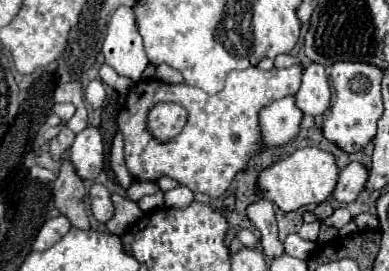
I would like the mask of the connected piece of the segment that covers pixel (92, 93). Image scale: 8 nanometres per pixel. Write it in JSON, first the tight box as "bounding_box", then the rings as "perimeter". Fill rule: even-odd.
{"bounding_box":[86,80,104,108],"perimeter":[[[92,80],[88,86],[86,86],[86,100],[92,104],[92,108],[100,108],[102,102],[104,102],[104,84],[100,80]]]}

